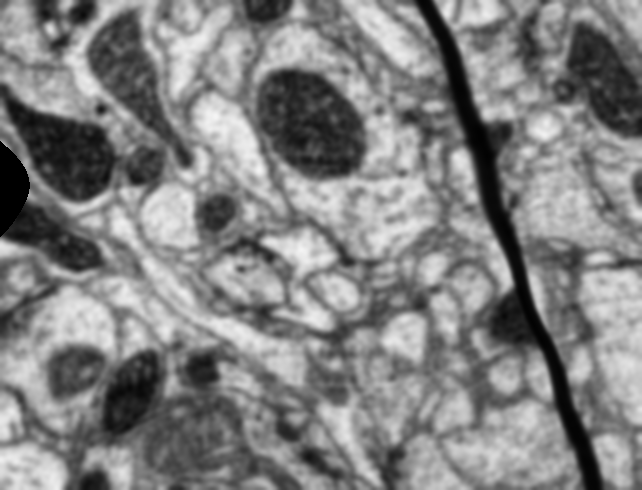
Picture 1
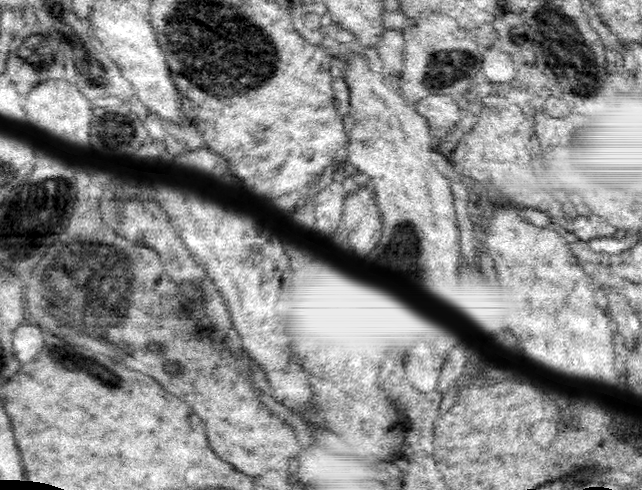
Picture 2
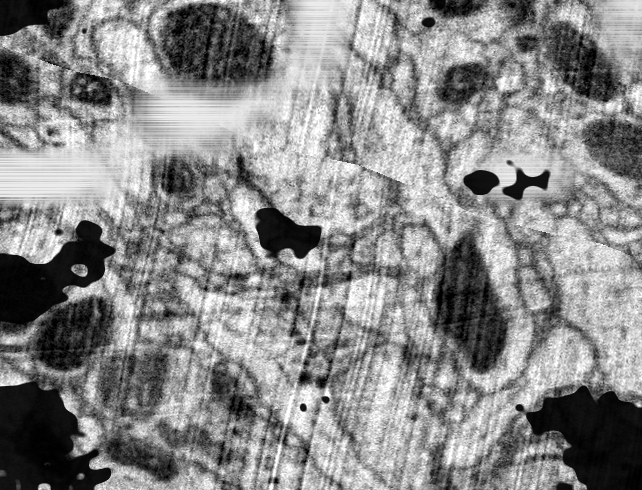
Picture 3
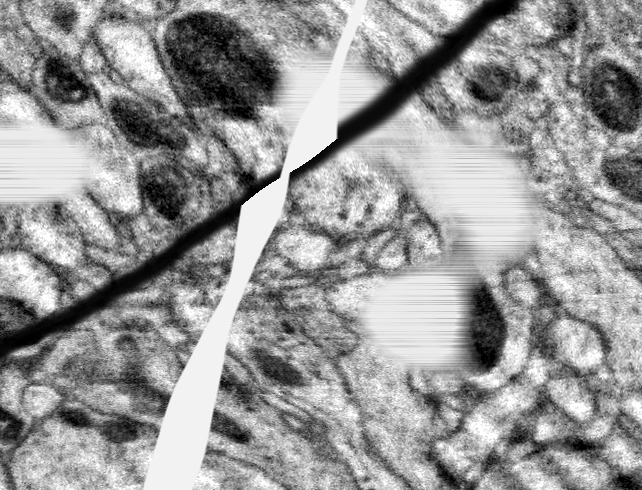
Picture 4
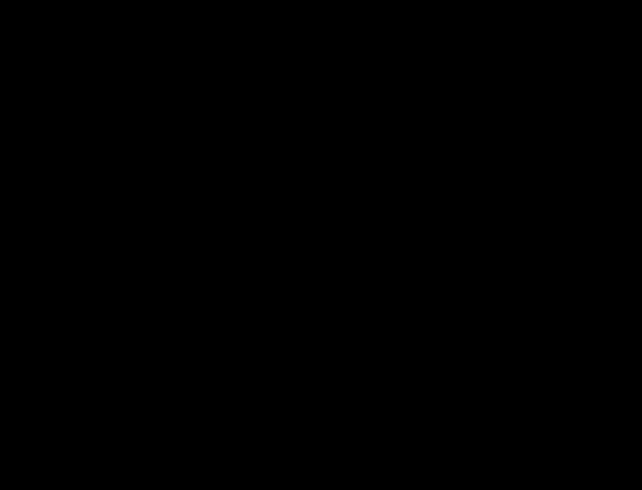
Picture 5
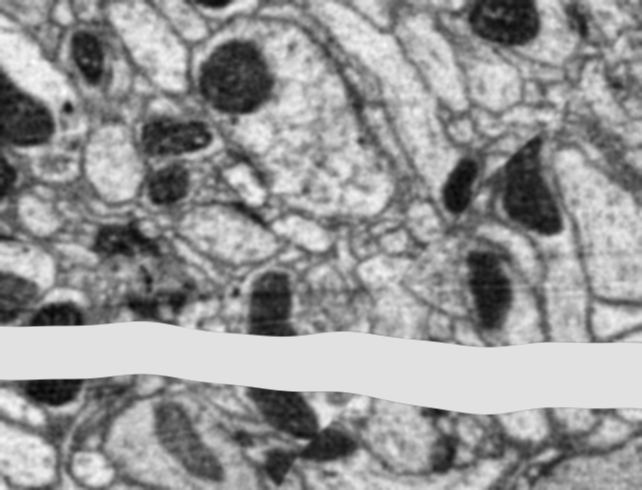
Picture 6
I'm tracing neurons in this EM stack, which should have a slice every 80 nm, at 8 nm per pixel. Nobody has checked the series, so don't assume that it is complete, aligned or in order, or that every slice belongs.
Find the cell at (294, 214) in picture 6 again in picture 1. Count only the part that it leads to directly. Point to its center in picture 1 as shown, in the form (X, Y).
(341, 295)

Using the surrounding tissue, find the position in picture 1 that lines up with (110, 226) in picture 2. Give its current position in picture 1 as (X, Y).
(200, 385)

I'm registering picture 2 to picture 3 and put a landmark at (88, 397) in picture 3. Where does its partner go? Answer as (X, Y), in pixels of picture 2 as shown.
(34, 304)

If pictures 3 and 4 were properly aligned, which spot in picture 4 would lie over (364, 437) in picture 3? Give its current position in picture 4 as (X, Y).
(374, 426)

